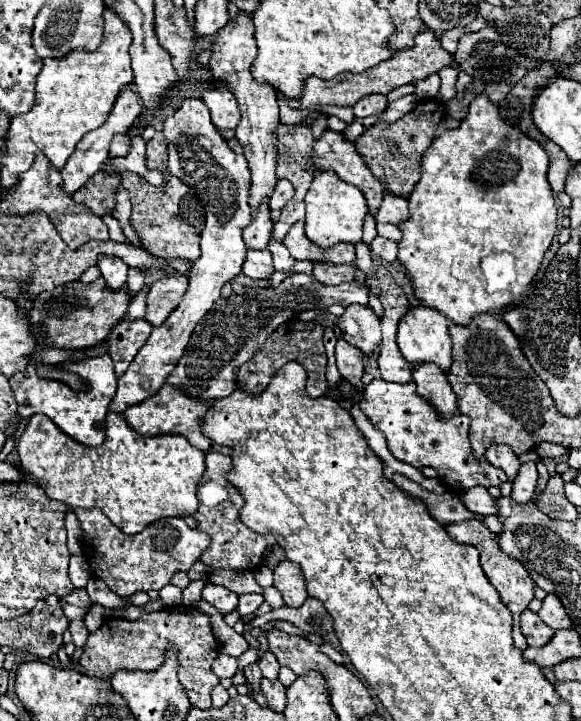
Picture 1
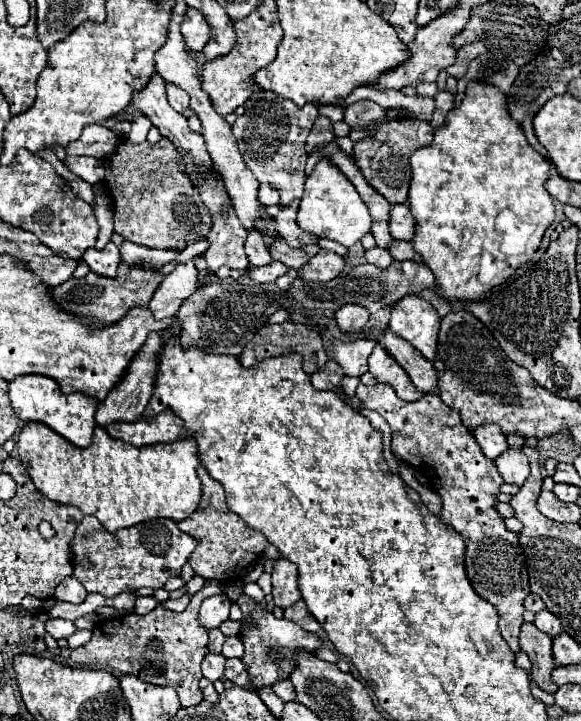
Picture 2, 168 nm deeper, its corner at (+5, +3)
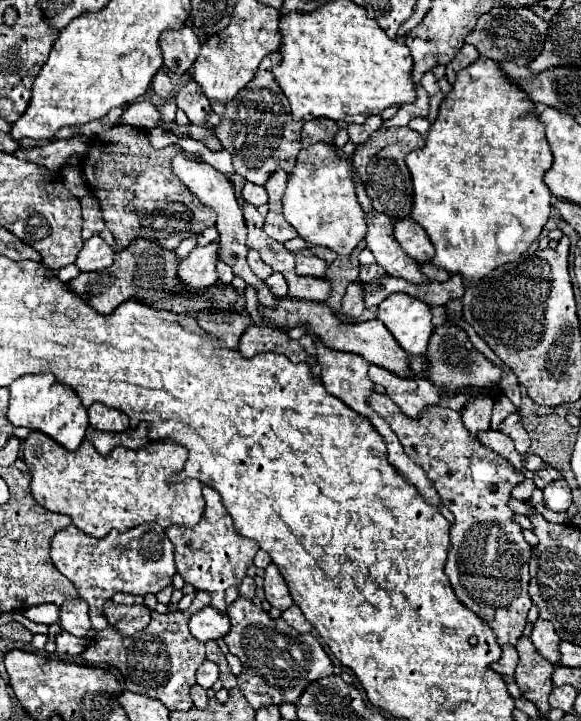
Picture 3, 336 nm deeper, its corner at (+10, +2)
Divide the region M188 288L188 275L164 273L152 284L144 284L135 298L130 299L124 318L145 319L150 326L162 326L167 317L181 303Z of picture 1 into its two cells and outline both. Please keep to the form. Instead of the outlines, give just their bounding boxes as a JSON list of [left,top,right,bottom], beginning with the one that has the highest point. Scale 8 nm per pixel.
[[145,272,188,327],[124,284,151,320]]

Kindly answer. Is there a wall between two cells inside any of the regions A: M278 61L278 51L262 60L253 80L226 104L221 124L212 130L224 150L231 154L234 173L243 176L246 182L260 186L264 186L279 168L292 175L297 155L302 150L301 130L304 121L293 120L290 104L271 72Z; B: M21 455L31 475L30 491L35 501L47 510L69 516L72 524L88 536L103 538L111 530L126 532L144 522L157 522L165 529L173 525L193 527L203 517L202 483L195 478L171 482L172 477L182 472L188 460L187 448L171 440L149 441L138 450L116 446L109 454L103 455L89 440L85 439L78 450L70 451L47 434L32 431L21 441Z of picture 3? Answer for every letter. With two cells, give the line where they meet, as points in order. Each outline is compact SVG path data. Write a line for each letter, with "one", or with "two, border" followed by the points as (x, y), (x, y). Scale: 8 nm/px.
A: one
B: one

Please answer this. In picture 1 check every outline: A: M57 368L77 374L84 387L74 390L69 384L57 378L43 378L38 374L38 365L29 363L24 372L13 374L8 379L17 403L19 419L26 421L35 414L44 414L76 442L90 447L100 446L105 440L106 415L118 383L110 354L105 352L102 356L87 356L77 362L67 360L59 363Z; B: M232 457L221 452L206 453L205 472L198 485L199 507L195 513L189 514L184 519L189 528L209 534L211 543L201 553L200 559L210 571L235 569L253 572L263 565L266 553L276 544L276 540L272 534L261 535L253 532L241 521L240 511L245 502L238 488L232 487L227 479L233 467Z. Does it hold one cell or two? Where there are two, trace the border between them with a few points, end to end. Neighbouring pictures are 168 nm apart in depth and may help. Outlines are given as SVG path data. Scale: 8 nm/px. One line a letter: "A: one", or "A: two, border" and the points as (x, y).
A: one
B: one

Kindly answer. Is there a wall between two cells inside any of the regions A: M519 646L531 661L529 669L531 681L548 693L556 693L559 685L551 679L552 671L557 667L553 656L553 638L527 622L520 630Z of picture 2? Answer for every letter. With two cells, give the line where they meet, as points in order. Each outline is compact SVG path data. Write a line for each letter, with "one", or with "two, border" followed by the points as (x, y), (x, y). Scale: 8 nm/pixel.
A: one

